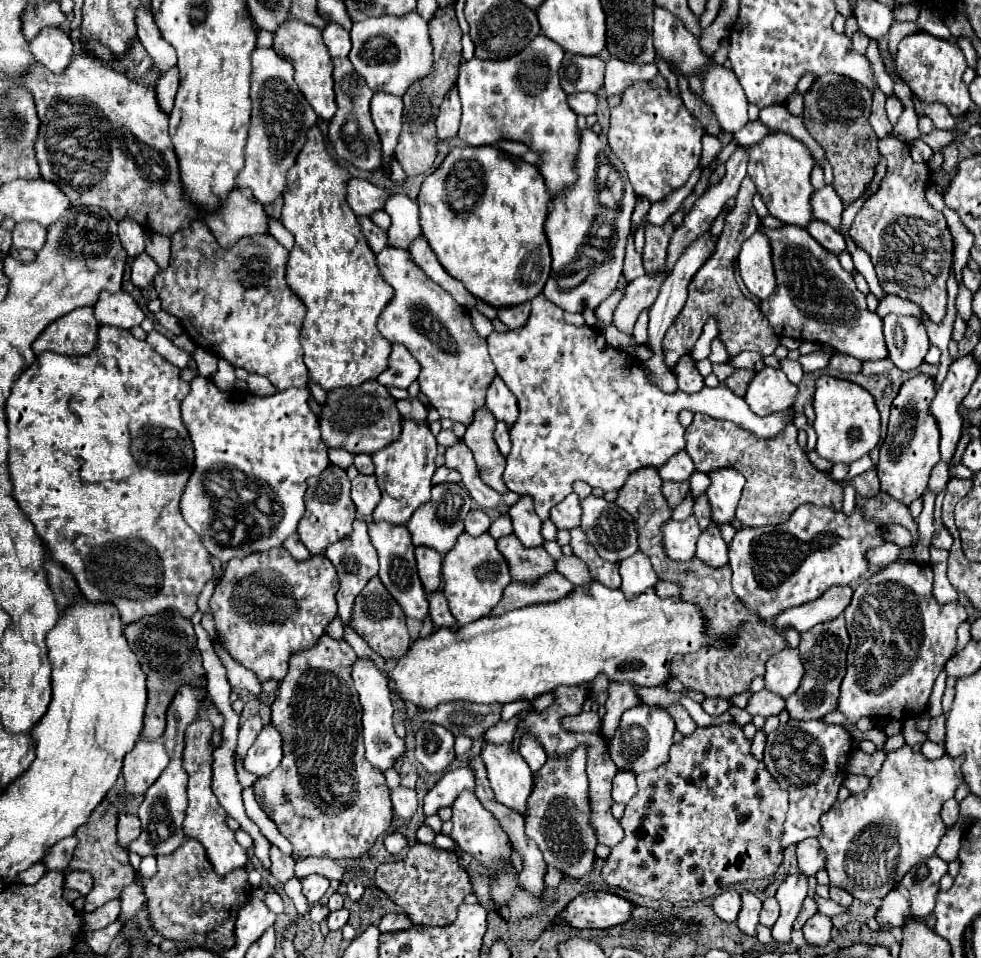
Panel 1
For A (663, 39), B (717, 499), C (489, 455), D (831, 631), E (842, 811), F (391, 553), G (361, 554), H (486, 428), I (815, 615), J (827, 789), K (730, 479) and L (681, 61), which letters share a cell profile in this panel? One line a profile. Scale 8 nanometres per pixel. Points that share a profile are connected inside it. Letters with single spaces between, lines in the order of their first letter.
A L
B K
C H
D
E
F
G
I
J

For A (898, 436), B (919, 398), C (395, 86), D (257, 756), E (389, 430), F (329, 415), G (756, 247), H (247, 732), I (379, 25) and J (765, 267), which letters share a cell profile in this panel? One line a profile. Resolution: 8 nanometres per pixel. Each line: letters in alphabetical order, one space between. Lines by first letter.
A B
C I
D
E F
G J
H

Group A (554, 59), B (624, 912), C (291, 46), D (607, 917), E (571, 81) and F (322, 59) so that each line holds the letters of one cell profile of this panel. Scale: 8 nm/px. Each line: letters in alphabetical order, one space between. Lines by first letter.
A
B D
C F
E

